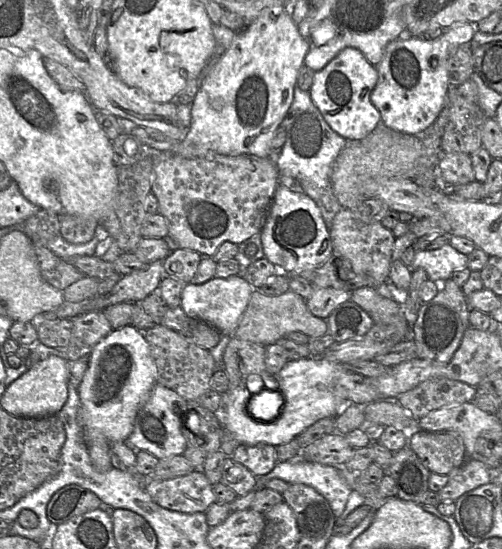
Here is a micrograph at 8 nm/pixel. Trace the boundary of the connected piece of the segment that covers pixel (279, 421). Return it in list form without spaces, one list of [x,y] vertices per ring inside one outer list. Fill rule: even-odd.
[[[313,355],[307,358],[290,360],[274,377],[278,384],[278,391],[283,397],[283,406],[278,416],[270,421],[256,420],[248,411],[248,404],[252,393],[246,384],[241,383],[230,392],[230,405],[226,408],[220,407],[214,413],[223,429],[231,434],[239,444],[257,445],[270,444],[277,447],[280,444],[288,443],[296,438],[307,427],[325,417],[337,416],[348,404],[343,397],[342,387],[339,386],[339,379],[348,371],[349,366],[340,362],[332,361],[323,355]]]

